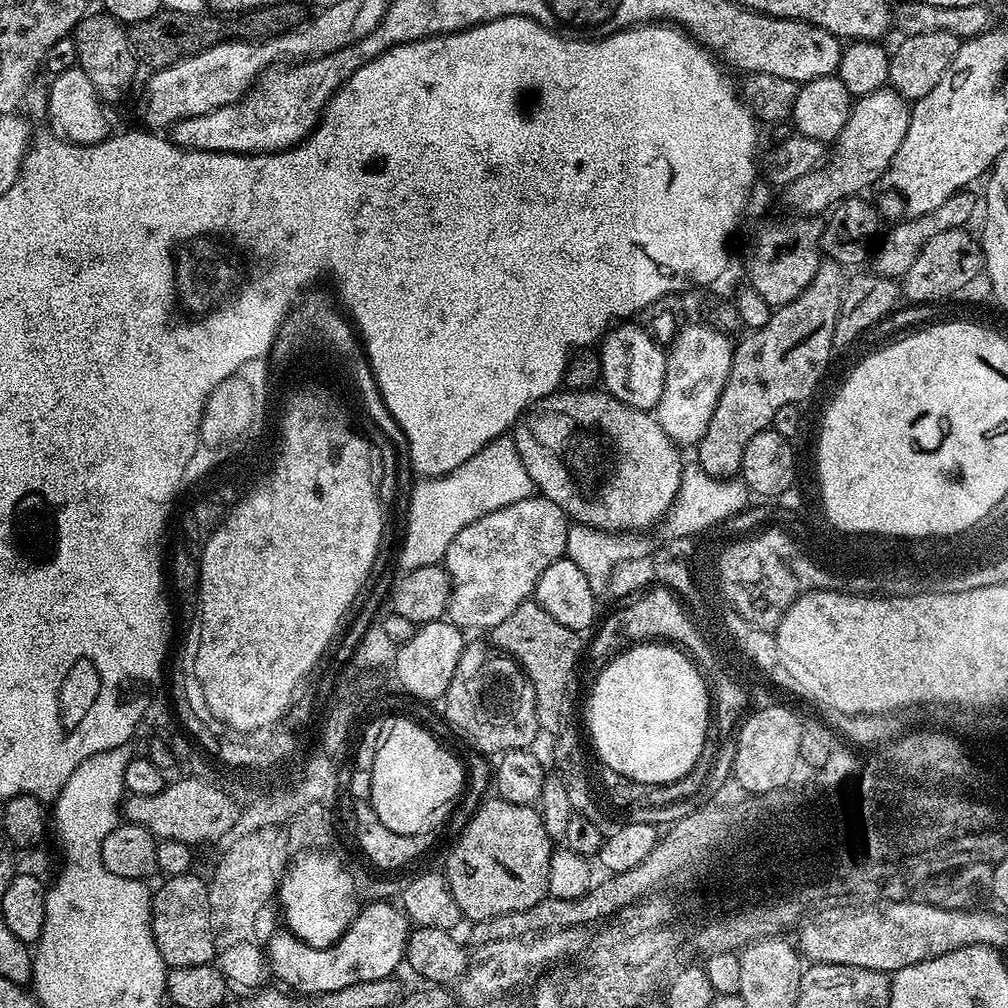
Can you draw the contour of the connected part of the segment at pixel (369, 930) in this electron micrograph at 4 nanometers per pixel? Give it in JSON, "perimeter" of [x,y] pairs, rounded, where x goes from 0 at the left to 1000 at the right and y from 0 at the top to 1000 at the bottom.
{"perimeter":[[[369,895],[363,896],[356,902],[350,911],[350,915],[342,923],[341,928],[326,940],[313,940],[302,937],[296,930],[291,929],[286,923],[274,925],[270,929],[270,934],[264,937],[265,948],[269,953],[269,963],[273,969],[282,970],[289,981],[298,986],[320,986],[339,982],[339,978],[351,978],[355,974],[367,974],[375,970],[383,970],[392,965],[392,960],[396,956],[400,957],[405,943],[405,926],[407,924],[407,914],[396,900],[393,901],[389,895]]]}

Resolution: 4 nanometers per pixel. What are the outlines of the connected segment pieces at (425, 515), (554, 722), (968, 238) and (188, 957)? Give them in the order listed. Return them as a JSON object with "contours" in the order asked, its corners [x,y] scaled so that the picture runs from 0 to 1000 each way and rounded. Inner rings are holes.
{"contours":[[[[504,431],[490,435],[478,446],[474,446],[470,454],[458,458],[458,462],[446,466],[442,471],[418,475],[409,488],[409,497],[403,511],[405,525],[401,528],[401,545],[397,548],[398,564],[437,560],[440,548],[456,526],[488,507],[498,506],[510,498],[518,498],[519,495],[527,493],[529,488],[528,475],[526,470],[522,470],[522,462],[518,462],[518,454],[512,445],[511,436]]],[[[525,593],[514,601],[508,609],[486,624],[486,635],[495,646],[505,650],[524,670],[530,681],[532,707],[537,723],[543,726],[556,726],[567,710],[567,701],[571,698],[571,686],[575,675],[571,666],[575,663],[576,632],[558,617],[550,617],[542,605]]],[[[959,225],[938,228],[915,245],[914,251],[907,257],[907,262],[895,275],[895,294],[906,303],[925,302],[937,298],[939,294],[947,295],[958,280],[973,273],[974,246]]],[[[193,867],[167,869],[151,890],[151,926],[153,935],[167,960],[200,958],[214,951],[206,877]]]]}

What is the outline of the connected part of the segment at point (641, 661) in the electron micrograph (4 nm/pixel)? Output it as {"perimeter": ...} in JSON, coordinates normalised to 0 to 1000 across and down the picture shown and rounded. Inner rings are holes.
{"perimeter":[[[644,637],[634,640],[630,645],[616,646],[611,653],[615,655],[608,654],[606,656],[607,663],[596,665],[595,672],[592,673],[591,680],[588,681],[587,688],[583,690],[583,726],[587,729],[587,738],[591,741],[592,748],[595,749],[595,758],[600,762],[608,762],[623,773],[642,776],[664,776],[677,773],[694,752],[696,743],[694,726],[704,722],[704,688],[701,678],[696,677],[694,663],[688,661],[686,654],[679,655],[680,648],[678,646],[663,647],[663,643],[664,640],[659,637]]]}

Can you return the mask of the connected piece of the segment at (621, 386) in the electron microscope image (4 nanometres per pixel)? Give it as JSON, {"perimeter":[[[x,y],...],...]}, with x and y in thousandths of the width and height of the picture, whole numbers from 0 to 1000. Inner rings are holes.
{"perimeter":[[[615,319],[604,324],[601,332],[594,338],[597,381],[603,390],[621,403],[647,407],[657,395],[663,354],[660,346],[648,337],[645,328],[639,325],[637,327],[627,320],[631,319]]]}

